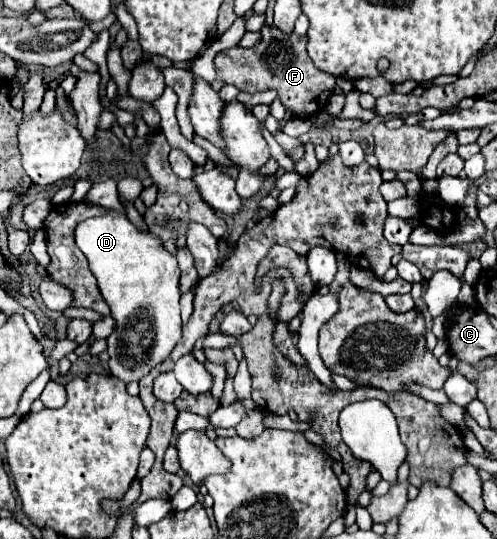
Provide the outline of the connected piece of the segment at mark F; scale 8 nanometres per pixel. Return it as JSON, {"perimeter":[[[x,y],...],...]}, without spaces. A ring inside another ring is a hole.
{"perimeter":[[[265,25],[261,33],[263,33],[263,41],[251,49],[231,47],[217,53],[215,57],[217,79],[231,83],[245,93],[275,89],[283,105],[291,109],[293,115],[297,117],[311,117],[313,113],[319,113],[321,95],[325,93],[325,101],[331,97],[335,87],[335,77],[319,71],[313,65],[313,61],[305,51],[307,37],[299,37],[295,33],[285,35],[277,27],[269,27],[269,25]]]}

